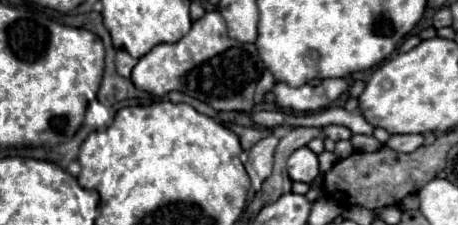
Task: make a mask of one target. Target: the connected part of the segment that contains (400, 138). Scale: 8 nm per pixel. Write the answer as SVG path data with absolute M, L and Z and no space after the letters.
M391 135L387 145L401 153L411 153L423 145L423 135Z

